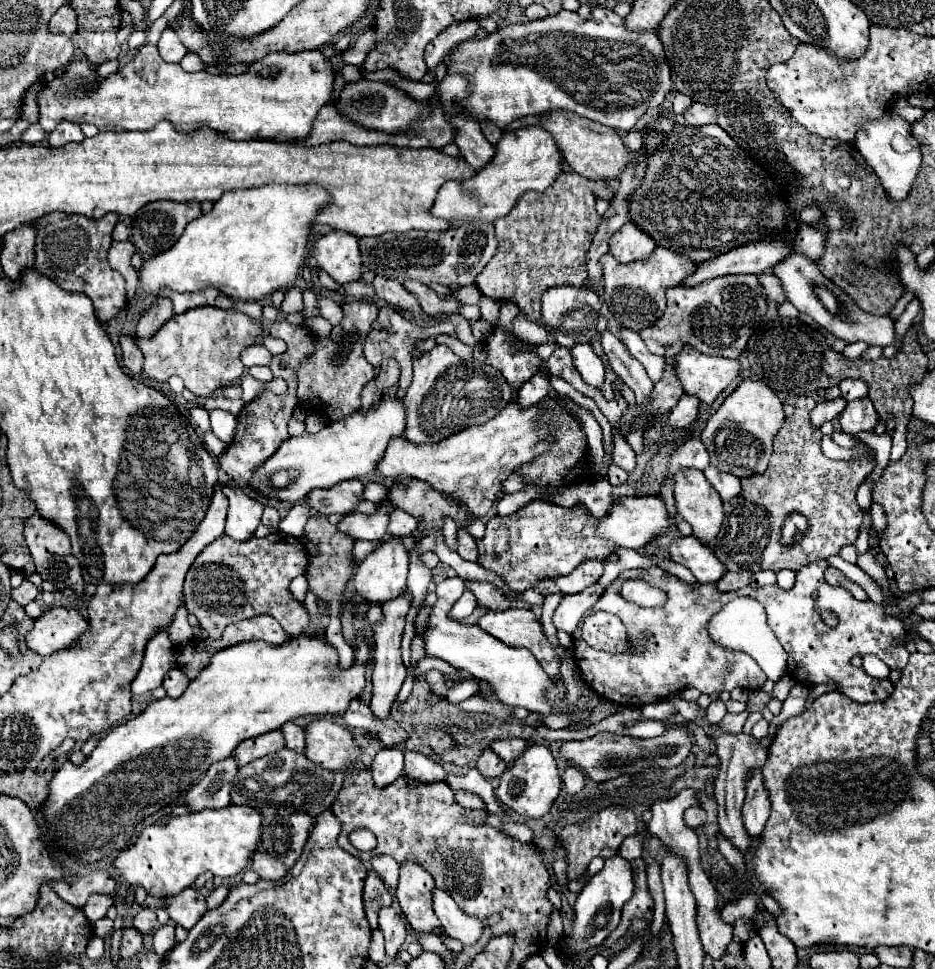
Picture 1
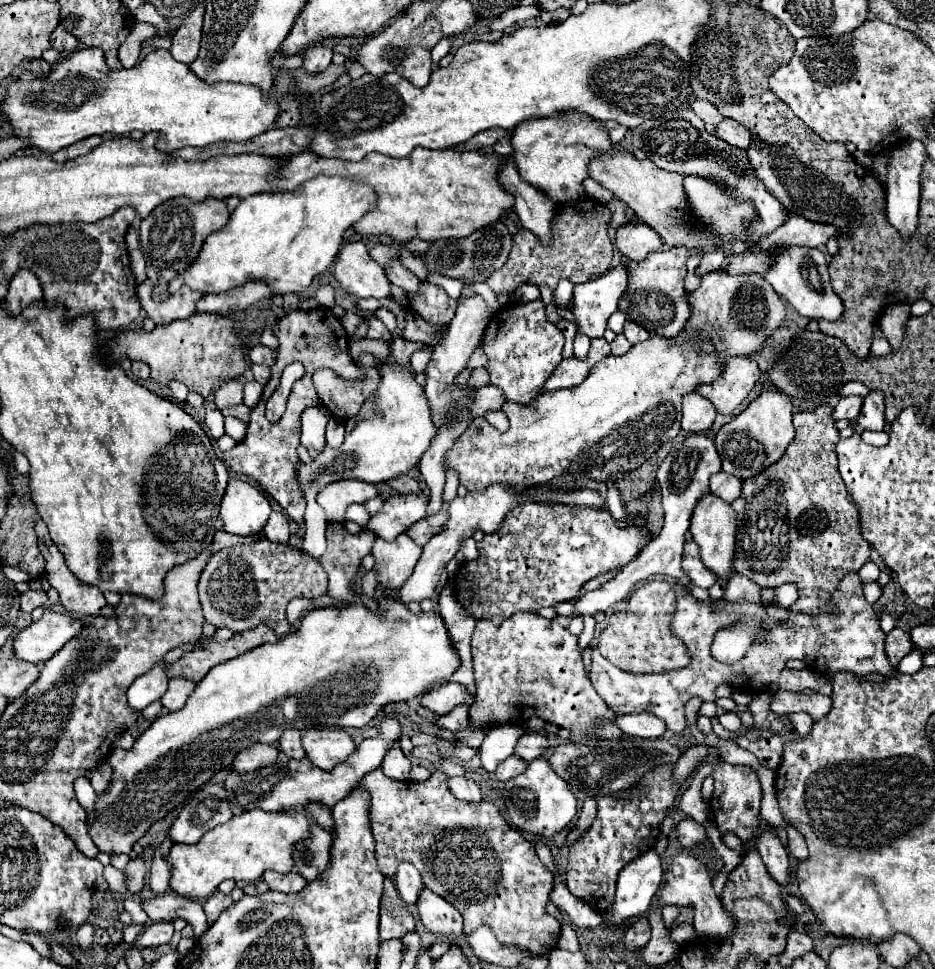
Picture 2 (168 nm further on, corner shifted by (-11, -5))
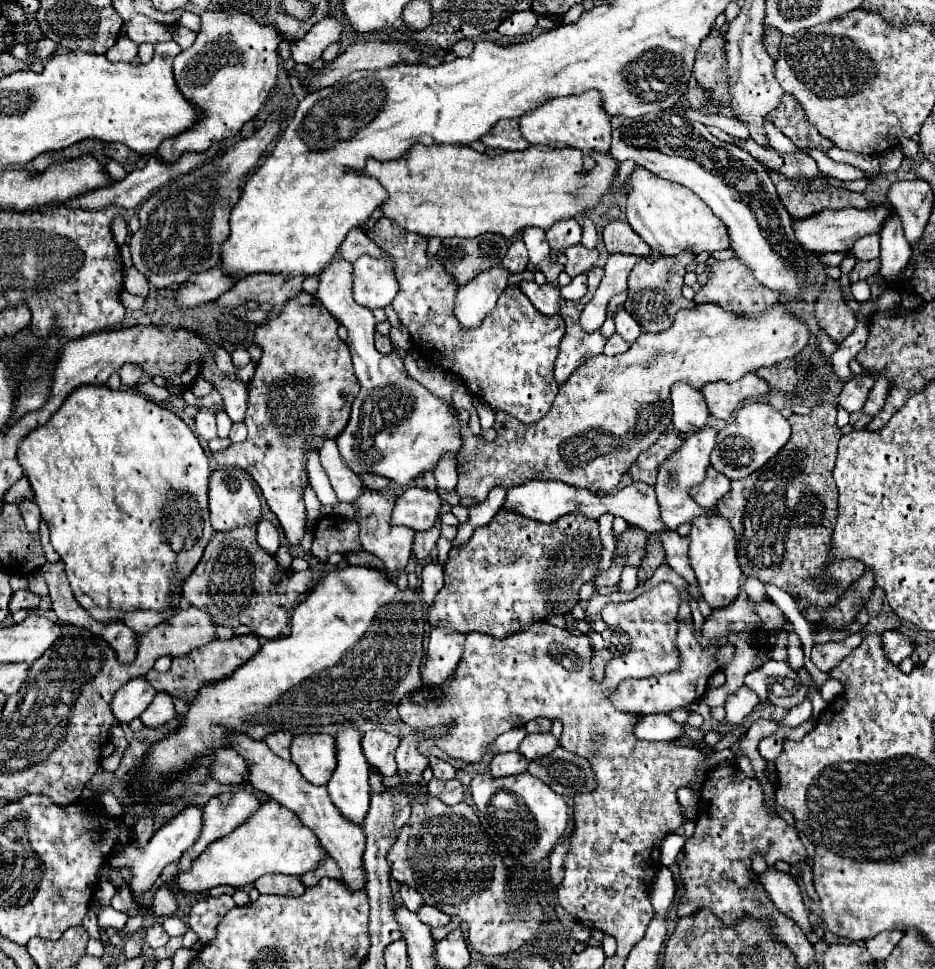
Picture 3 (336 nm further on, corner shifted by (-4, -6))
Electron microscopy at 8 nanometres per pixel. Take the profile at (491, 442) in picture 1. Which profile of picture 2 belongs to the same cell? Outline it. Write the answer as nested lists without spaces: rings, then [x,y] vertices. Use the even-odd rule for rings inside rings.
[[[652,335],[648,341],[632,345],[628,353],[620,357],[608,355],[604,361],[596,363],[590,375],[576,387],[542,393],[532,405],[514,405],[506,401],[502,405],[502,411],[510,421],[510,429],[506,433],[496,431],[484,417],[474,419],[448,451],[444,465],[458,473],[460,483],[468,491],[486,489],[492,483],[508,483],[522,491],[532,485],[550,483],[564,473],[578,473],[592,481],[606,481],[618,471],[630,473],[650,459],[662,443],[672,441],[680,433],[682,395],[692,393],[702,383],[710,383],[722,373],[722,369],[724,359],[718,357],[718,351],[708,335],[700,335],[698,341],[682,345],[672,339]]]

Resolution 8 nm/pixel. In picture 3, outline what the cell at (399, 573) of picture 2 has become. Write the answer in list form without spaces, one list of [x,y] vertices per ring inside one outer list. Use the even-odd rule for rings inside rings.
[[[365,490],[361,494],[361,498],[353,504],[357,510],[357,522],[361,526],[361,544],[363,550],[377,556],[383,562],[383,574],[389,576],[391,580],[395,580],[407,566],[409,558],[411,558],[411,544],[413,544],[413,530],[405,528],[405,526],[391,526],[389,524],[389,514],[393,510],[393,502],[395,496],[393,494],[381,494],[381,492],[371,492]]]

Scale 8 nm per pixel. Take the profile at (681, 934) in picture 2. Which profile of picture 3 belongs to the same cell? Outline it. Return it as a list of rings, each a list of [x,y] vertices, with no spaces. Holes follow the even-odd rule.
[[[769,866],[765,874],[759,874],[759,880],[761,880],[763,888],[767,890],[775,908],[779,912],[787,914],[789,918],[793,918],[805,930],[805,934],[809,934],[811,924],[809,924],[809,916],[803,906],[801,890],[799,890],[795,878],[787,872],[779,872],[775,866]]]

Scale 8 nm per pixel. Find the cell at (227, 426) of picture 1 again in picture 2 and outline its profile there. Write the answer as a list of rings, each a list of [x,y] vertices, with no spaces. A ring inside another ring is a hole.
[[[226,417],[226,435],[230,435],[234,441],[242,441],[246,435],[246,425],[236,417]]]

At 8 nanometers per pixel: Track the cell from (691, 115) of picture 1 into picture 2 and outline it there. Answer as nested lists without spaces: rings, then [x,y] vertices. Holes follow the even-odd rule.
[[[724,119],[716,127],[716,135],[738,149],[748,149],[754,143],[754,135],[746,127],[742,127],[740,123],[736,123],[734,119]]]

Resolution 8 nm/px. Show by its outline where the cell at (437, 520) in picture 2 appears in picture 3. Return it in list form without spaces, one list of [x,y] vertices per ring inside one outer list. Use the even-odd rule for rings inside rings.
[[[429,528],[425,532],[415,532],[413,536],[413,554],[417,556],[417,560],[425,560],[431,550],[437,546],[439,540],[439,528]]]

